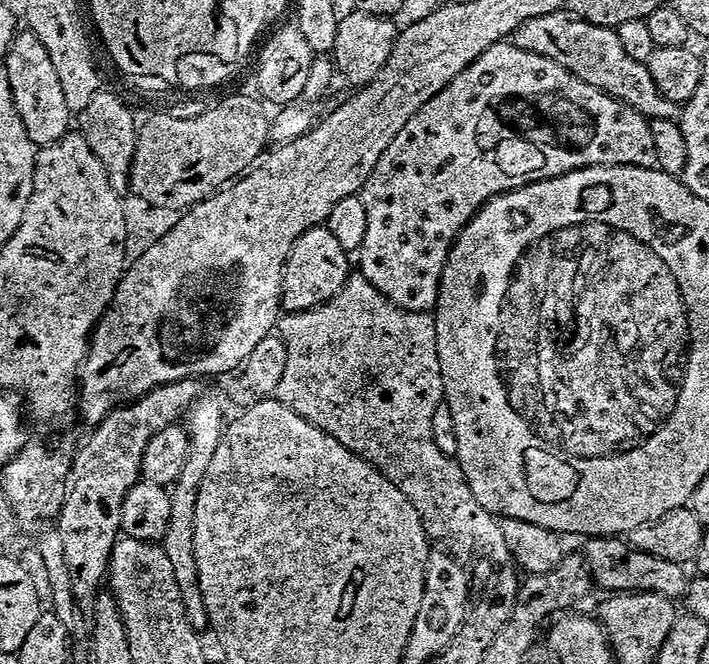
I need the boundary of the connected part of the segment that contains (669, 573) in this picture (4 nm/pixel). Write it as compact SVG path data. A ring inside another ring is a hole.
M596 538L589 543L592 545L586 550L586 557L597 589L605 588L608 594L655 592L674 602L683 601L687 597L690 576L684 573L687 572L685 565L651 556L635 546L624 545L622 541L620 538Z

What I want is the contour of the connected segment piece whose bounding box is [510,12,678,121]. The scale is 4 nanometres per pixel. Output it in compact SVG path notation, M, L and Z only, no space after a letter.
M555 12L526 22L510 40L522 50L558 62L558 66L570 70L570 74L574 74L582 82L630 105L634 111L648 117L649 121L677 119L677 104L661 94L647 64L634 62L634 58L626 54L617 29L591 24L588 20L581 20L567 12Z

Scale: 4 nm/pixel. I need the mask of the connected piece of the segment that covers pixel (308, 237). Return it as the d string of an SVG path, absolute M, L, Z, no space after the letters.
M327 226L310 229L294 246L284 271L283 311L288 314L311 312L314 308L329 304L343 292L353 275L348 258L350 252L343 248L342 243L338 242Z

